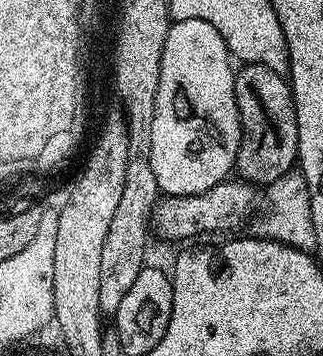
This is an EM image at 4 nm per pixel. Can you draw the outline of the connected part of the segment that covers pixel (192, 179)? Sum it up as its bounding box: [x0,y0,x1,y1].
[151,19,241,196]

